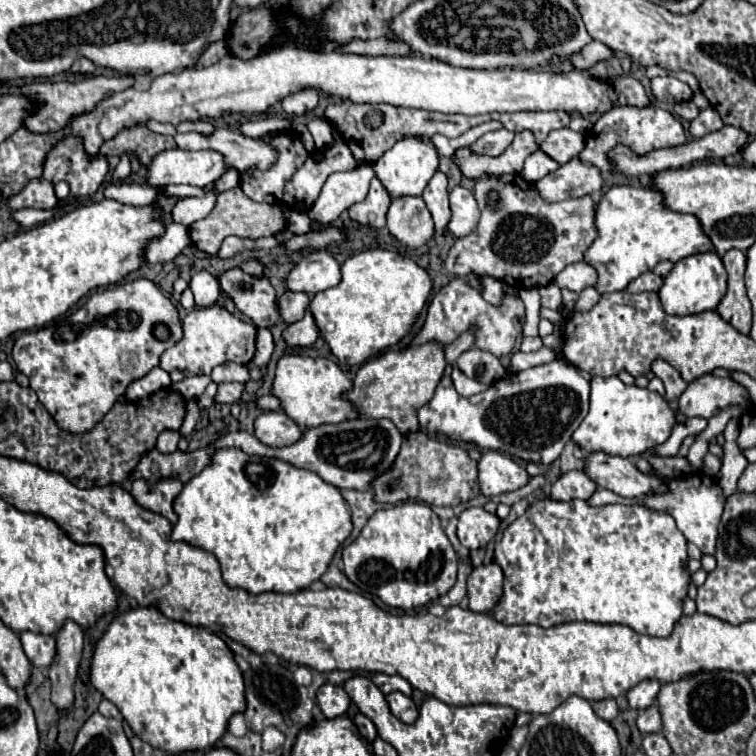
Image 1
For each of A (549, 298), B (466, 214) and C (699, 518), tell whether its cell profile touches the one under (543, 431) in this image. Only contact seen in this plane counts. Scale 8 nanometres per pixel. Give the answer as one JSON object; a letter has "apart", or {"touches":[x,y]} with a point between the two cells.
{"A":"apart","B":"apart","C":"apart"}

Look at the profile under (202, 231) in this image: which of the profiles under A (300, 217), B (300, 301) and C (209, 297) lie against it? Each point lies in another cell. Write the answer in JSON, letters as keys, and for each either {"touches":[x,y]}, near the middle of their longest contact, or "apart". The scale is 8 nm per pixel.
{"A":{"touches":[287,220]},"B":"apart","C":"apart"}

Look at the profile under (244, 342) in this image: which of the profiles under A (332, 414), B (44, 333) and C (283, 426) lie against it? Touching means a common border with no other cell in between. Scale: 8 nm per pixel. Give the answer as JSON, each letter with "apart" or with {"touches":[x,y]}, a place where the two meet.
{"A":"apart","B":{"touches":[174,345]},"C":"apart"}

